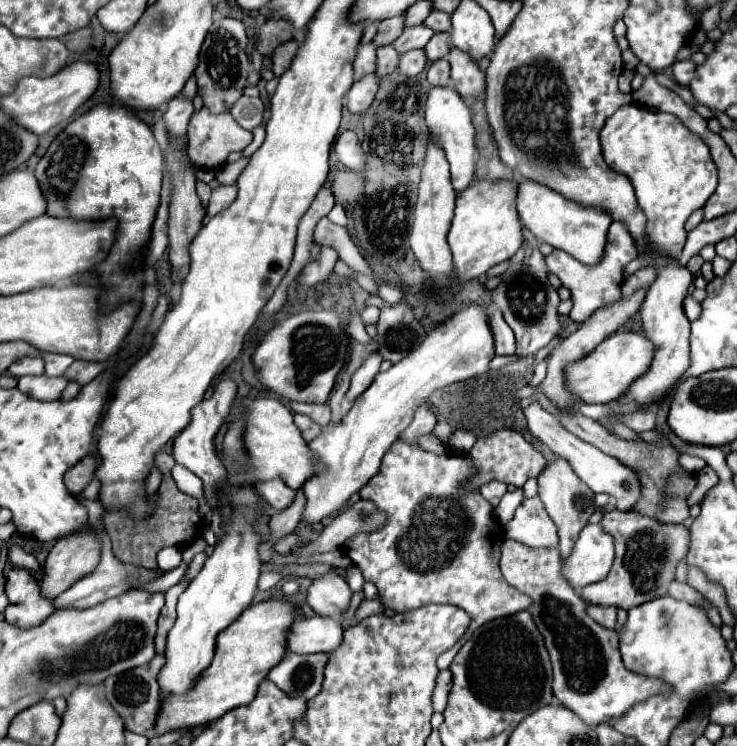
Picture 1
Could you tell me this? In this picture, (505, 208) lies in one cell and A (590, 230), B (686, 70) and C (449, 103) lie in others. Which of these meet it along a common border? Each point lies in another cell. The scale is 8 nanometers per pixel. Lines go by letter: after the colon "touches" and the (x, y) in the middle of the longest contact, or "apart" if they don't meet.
A: touches (515, 205)
B: apart
C: touches (465, 188)

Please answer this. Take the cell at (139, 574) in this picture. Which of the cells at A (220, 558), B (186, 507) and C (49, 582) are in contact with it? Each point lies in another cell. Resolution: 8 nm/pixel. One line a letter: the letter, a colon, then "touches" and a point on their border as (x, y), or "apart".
A: apart
B: touches (113, 552)
C: touches (92, 571)

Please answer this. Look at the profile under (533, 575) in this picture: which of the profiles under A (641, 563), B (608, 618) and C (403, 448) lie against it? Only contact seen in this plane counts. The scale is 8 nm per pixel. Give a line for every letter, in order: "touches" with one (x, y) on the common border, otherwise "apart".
A: touches (581, 598)
B: touches (597, 621)
C: touches (507, 581)

